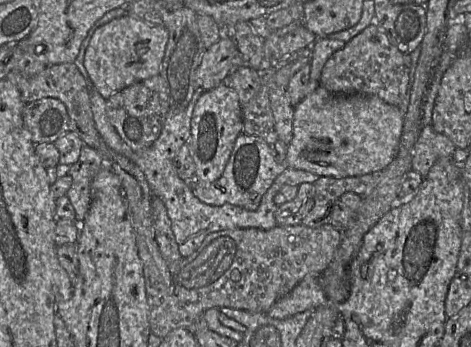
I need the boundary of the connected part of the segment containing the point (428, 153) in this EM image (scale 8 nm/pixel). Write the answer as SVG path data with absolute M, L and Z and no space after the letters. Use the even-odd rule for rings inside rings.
M432 124L423 125L413 148L412 169L424 178L438 159L452 157L455 151L447 136L436 132Z

